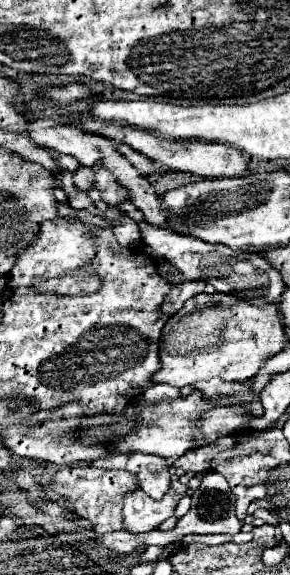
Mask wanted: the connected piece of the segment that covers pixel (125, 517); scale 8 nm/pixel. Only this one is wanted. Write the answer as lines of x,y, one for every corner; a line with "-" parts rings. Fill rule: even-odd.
174,481
162,501
154,501
140,489
130,491
122,503
122,523
132,533
144,533
156,529
162,521
174,515
178,501
186,495
186,487

